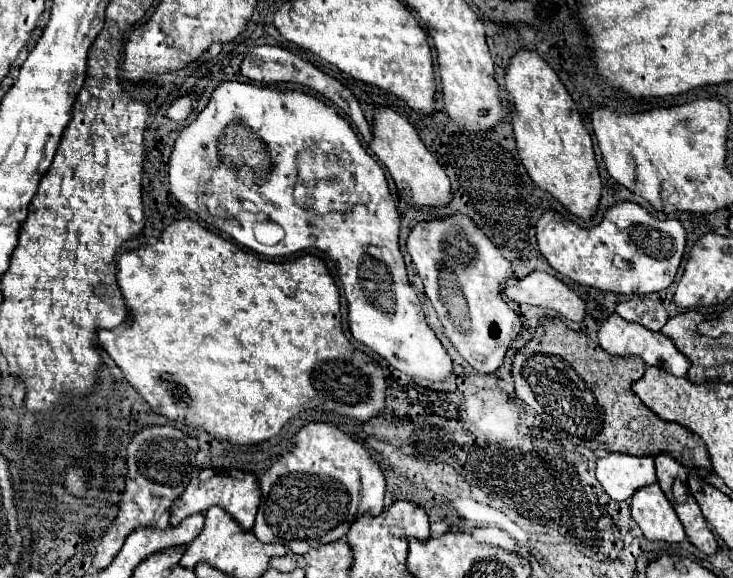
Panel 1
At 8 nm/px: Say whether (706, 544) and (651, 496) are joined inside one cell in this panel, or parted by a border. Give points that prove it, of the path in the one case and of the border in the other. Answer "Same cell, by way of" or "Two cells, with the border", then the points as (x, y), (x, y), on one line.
Two cells, with the border (672, 504), (675, 513), (677, 513), (677, 517), (681, 520), (682, 526), (685, 528), (686, 540)

